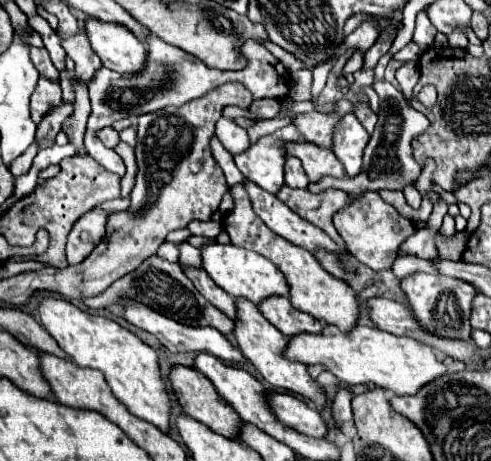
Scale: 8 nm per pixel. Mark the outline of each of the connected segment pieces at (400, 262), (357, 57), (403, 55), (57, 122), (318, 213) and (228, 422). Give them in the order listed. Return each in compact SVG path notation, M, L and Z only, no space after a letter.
M401 254L393 268L391 268L399 278L405 278L409 274L415 274L415 272L429 272L429 274L437 274L437 270L431 266L431 260L423 260L423 258L417 258L417 256L409 256L409 254Z
M357 50L357 52L351 56L351 60L345 64L345 68L343 68L343 74L341 74L341 76L345 76L345 74L353 74L353 72L361 70L361 68L363 68L363 60L365 60L365 52Z
M409 42L403 50L399 50L393 58L399 60L399 62L407 62L407 60L419 60L421 56L421 48L415 44L415 42Z
M63 102L61 106L53 108L53 110L41 120L41 124L37 126L37 138L35 138L35 140L39 140L39 150L49 148L49 146L55 144L55 136L59 134L65 118L67 118L71 112L73 112L73 106L67 104L67 102Z
M283 186L279 190L277 198L281 202L285 202L303 220L315 224L325 234L329 234L335 242L339 242L341 246L345 246L343 240L341 240L341 236L335 230L331 218L333 218L333 214L339 208L347 206L347 194L341 194L339 190L327 190L323 194L311 194L309 190L297 190L297 188Z
M175 366L171 370L171 384L173 384L173 392L179 400L179 404L183 406L183 412L189 418L195 418L197 422L203 422L205 426L209 426L213 432L227 436L227 438L239 438L241 432L241 418L239 414L219 396L219 392L215 390L213 382L201 374L195 368L187 368L187 366Z

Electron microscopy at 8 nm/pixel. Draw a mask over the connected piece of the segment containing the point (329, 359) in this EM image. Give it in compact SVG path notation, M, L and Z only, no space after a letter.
M325 324L323 334L301 334L301 336L291 338L285 354L287 354L287 358L301 360L307 366L309 364L323 364L343 384L349 384L349 386L353 386L353 384L375 384L375 386L387 388L387 390L401 394L401 396L417 394L425 384L447 374L447 366L437 360L435 350L431 346L427 346L419 340L413 340L409 336L395 336L395 334L383 332L379 328L369 328L369 326L355 326L351 332L341 332L337 326Z

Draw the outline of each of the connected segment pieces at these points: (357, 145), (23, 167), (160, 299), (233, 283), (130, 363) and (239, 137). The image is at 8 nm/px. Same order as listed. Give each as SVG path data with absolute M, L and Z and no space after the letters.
M355 114L343 116L335 128L335 156L343 162L347 176L357 176L363 164L363 150L369 142L369 132L359 124Z
M33 142L31 144L31 148L27 150L27 154L23 154L21 158L17 158L9 168L11 168L11 172L15 174L15 176L21 176L21 174L27 174L27 170L31 168L31 162L33 162L33 158L35 158L35 154L37 154L37 142Z
M151 256L147 258L135 272L123 276L121 280L117 280L115 284L111 284L103 294L93 296L83 300L83 304L87 308L105 308L109 304L119 302L121 298L135 298L137 302L143 302L147 306L151 306L153 310L161 310L161 314L173 318L179 324L187 324L187 326L211 326L217 328L221 334L231 334L235 330L235 322L231 322L221 310L217 310L215 306L211 306L211 302L207 302L191 284L191 280L185 276L185 272L179 268L179 264L171 264L159 256Z
M211 244L201 248L203 254L203 270L213 278L213 282L223 288L227 294L231 294L233 298L245 298L249 302L253 302L255 306L259 306L265 298L269 296L289 296L289 288L287 288L287 280L283 276L283 272L279 268L275 268L273 262L269 262L267 258L243 250L239 246L225 246L225 244Z
M45 298L39 306L39 320L57 340L59 348L65 350L77 366L95 368L105 374L105 380L111 386L113 394L129 408L131 414L139 416L145 422L151 422L161 432L169 434L171 400L161 378L159 356L151 346L141 342L135 334L131 334L117 322L87 314L61 298Z
M219 118L217 122L217 138L229 150L231 154L241 154L243 150L249 148L249 136L247 132L231 118Z

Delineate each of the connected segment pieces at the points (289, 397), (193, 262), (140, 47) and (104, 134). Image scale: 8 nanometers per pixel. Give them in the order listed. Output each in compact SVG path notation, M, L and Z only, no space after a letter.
M271 392L269 394L269 406L273 414L293 430L313 436L313 438L325 438L327 434L327 424L321 418L321 414L315 408L309 408L301 398L293 394L279 394Z
M183 242L183 244L179 244L179 250L181 250L179 264L183 268L201 268L201 254L195 246L191 246L189 242Z
M85 20L91 48L101 58L103 66L119 74L141 74L147 66L147 44L139 42L123 26Z
M107 128L107 130L99 130L99 140L107 146L107 148L111 148L111 150L115 150L115 146L119 144L119 134L113 130L113 128Z

